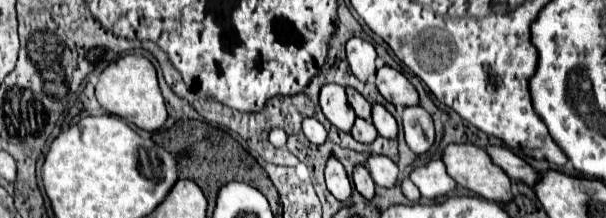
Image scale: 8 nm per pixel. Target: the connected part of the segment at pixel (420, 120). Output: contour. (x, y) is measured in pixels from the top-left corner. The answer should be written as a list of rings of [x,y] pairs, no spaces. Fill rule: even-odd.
[[[405,107],[403,109],[403,129],[405,129],[405,141],[415,153],[425,153],[433,141],[435,141],[435,129],[431,115],[421,107]]]

